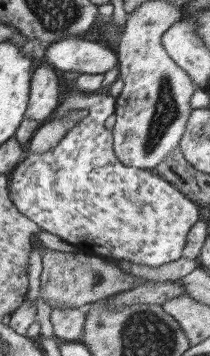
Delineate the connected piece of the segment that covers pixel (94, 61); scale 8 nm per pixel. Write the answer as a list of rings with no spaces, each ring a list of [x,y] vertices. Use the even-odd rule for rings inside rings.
[[[69,36],[44,51],[44,61],[67,73],[104,74],[118,66],[118,56],[93,36]]]

